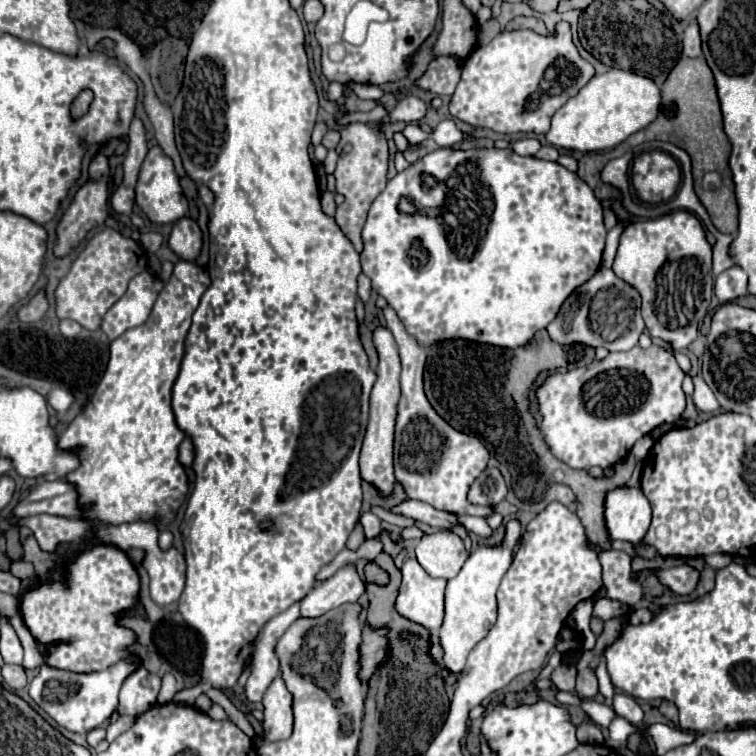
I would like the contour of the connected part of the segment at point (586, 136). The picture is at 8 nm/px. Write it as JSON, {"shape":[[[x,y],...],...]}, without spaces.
{"shape":[[[612,68],[602,76],[594,76],[574,98],[570,98],[554,116],[546,140],[552,146],[596,152],[608,150],[624,142],[634,132],[646,128],[658,114],[660,90],[644,76]]]}

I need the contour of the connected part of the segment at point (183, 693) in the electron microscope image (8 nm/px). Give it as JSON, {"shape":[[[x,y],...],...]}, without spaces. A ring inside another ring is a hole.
{"shape":[[[192,686],[192,688],[182,688],[182,690],[178,690],[178,692],[174,694],[174,698],[172,698],[172,700],[174,700],[176,704],[186,704],[186,706],[192,706],[200,694],[202,694],[202,692],[200,692],[200,688],[198,688],[198,686]]]}

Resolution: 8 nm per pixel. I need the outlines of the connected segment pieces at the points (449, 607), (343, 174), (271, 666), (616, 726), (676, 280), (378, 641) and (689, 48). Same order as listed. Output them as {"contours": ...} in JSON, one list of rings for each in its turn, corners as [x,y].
{"contours":[[[[506,522],[506,538],[500,548],[476,548],[456,578],[448,580],[446,586],[446,616],[444,624],[440,626],[440,646],[442,646],[442,664],[448,672],[460,674],[468,654],[472,652],[474,644],[486,638],[486,632],[494,626],[496,620],[496,592],[502,576],[512,564],[512,546],[520,536],[518,522]]],[[[350,124],[348,128],[342,130],[340,144],[336,148],[338,152],[338,164],[334,170],[336,176],[336,192],[344,194],[344,204],[338,206],[336,212],[336,222],[342,228],[342,232],[348,236],[348,240],[354,244],[354,248],[360,252],[362,250],[362,240],[360,232],[366,222],[366,214],[374,198],[384,190],[386,186],[386,170],[388,170],[388,144],[382,132],[368,128],[366,124]]],[[[300,602],[292,604],[286,612],[274,616],[262,626],[258,640],[254,642],[254,670],[246,682],[246,696],[250,702],[260,702],[270,682],[278,676],[278,658],[274,654],[276,640],[286,632],[286,628],[300,616]]],[[[616,718],[612,724],[610,724],[610,738],[606,740],[606,746],[617,750],[623,747],[627,743],[627,739],[636,728],[626,720],[626,718]]],[[[676,210],[658,220],[630,224],[620,236],[612,270],[640,292],[642,316],[652,338],[662,338],[674,350],[682,350],[696,340],[698,324],[710,306],[714,278],[712,248],[694,214]]],[[[366,628],[362,636],[362,646],[360,646],[360,662],[362,662],[362,672],[360,678],[366,682],[372,672],[388,658],[388,652],[384,650],[386,646],[386,630],[372,630]]],[[[690,22],[690,26],[682,34],[682,54],[690,56],[690,58],[702,54],[700,34],[698,34],[698,24],[696,22]]]]}

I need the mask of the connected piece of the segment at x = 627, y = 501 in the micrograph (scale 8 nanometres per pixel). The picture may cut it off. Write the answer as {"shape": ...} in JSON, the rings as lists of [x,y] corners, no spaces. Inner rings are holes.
{"shape":[[[616,486],[606,492],[604,522],[612,540],[640,542],[650,526],[650,502],[638,488]]]}

